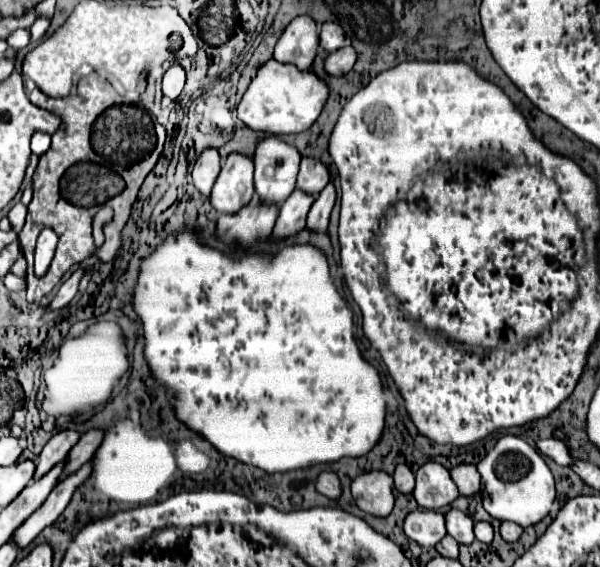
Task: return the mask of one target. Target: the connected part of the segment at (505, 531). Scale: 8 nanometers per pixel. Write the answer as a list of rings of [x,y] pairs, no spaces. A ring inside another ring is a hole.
[[[504,521],[502,527],[500,527],[500,535],[502,535],[504,541],[508,541],[508,543],[516,543],[516,541],[522,537],[522,533],[524,533],[524,527],[520,527],[520,525],[512,523],[512,521]]]

